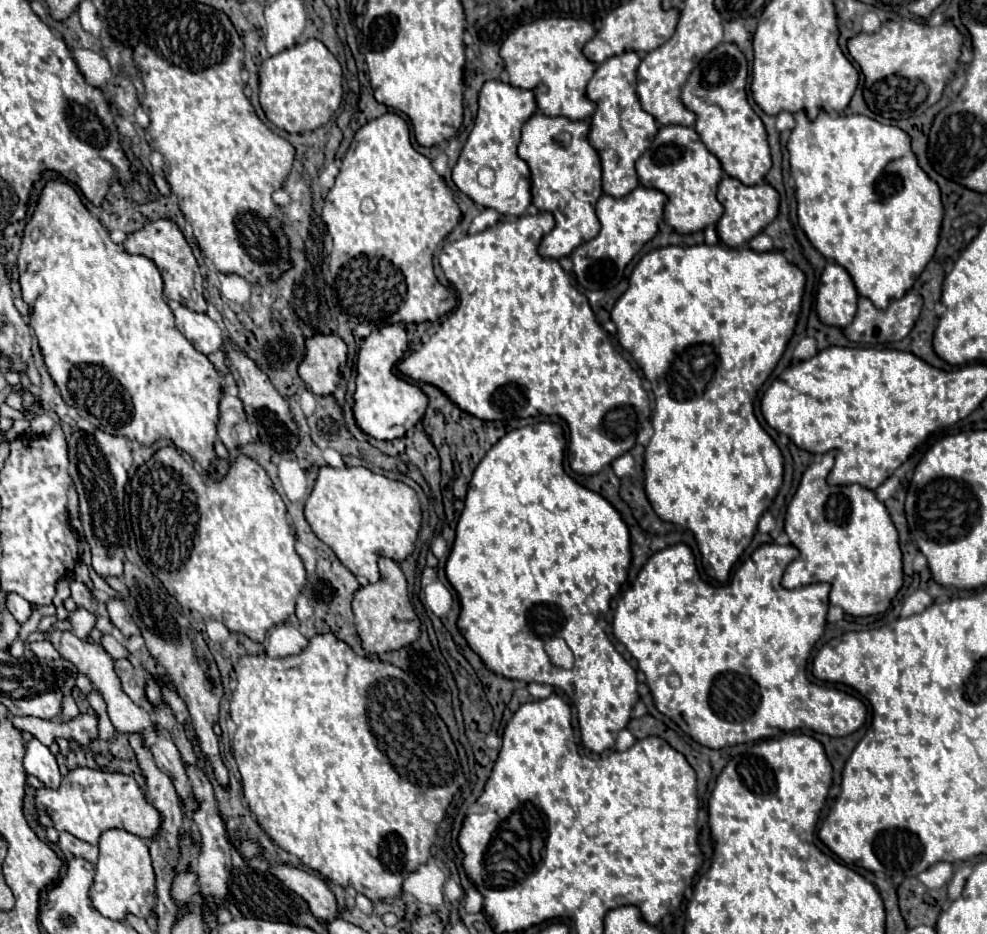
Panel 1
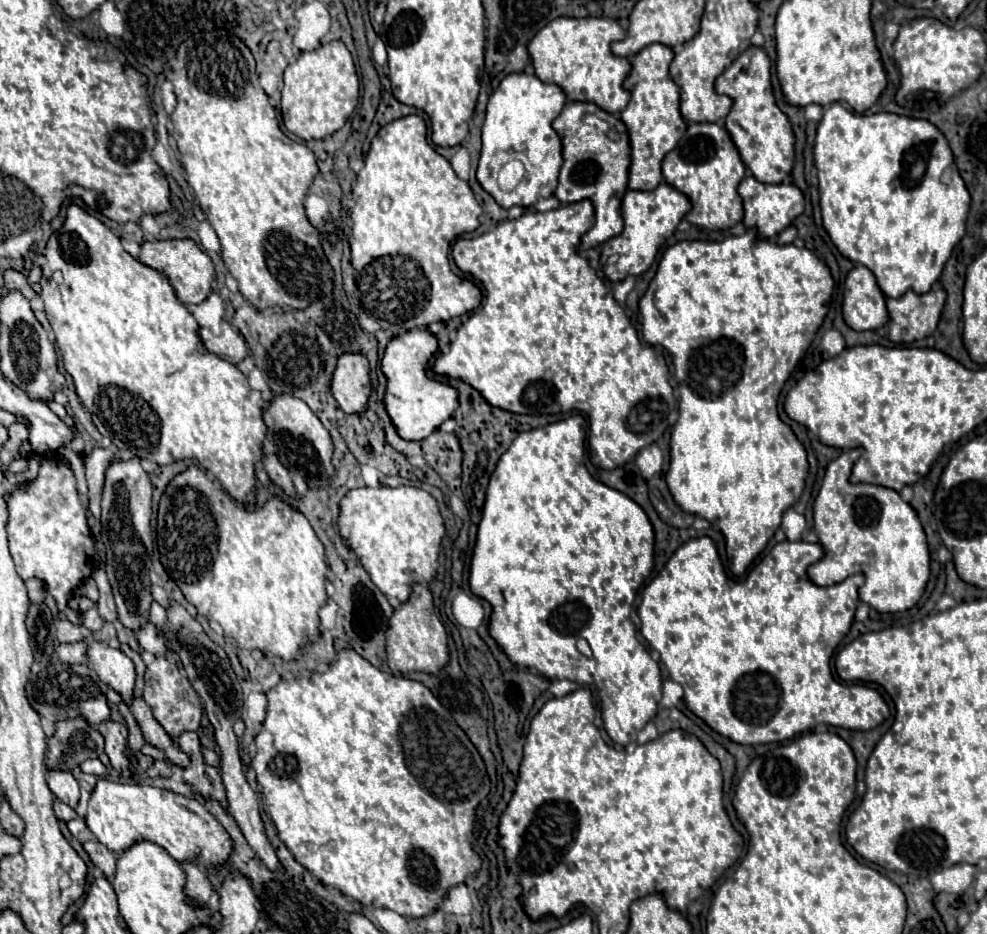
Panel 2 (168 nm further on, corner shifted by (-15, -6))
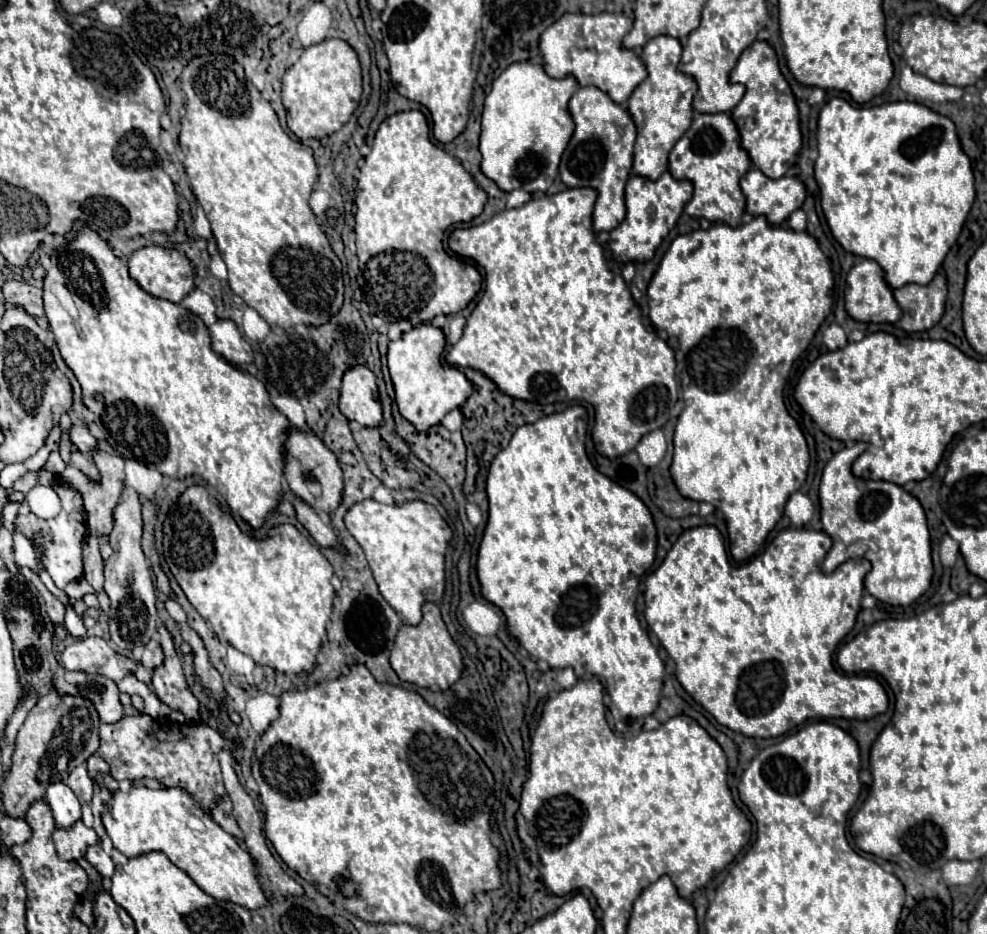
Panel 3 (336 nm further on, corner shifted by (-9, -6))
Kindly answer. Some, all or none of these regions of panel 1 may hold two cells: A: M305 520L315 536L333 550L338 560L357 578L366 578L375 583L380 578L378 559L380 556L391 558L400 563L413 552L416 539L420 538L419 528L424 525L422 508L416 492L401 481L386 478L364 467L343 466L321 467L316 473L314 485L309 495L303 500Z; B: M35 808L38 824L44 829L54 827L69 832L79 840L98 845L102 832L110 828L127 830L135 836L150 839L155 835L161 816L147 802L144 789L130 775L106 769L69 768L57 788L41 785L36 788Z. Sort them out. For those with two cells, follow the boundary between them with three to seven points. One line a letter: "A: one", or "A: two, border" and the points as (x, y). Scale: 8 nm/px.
A: one
B: one

